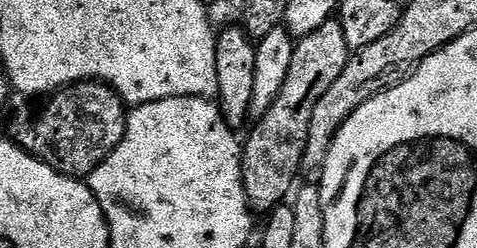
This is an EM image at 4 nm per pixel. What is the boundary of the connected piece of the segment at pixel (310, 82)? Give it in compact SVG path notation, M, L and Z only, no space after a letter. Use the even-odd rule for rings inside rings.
M338 19L326 21L295 44L292 67L284 79L284 87L280 87L280 95L276 95L270 110L253 126L250 138L244 141L242 182L246 188L246 199L255 210L274 209L287 200L286 192L295 188L298 168L303 168L306 160L312 111L316 111L316 103L324 99L328 87L340 79L351 56L346 31Z

